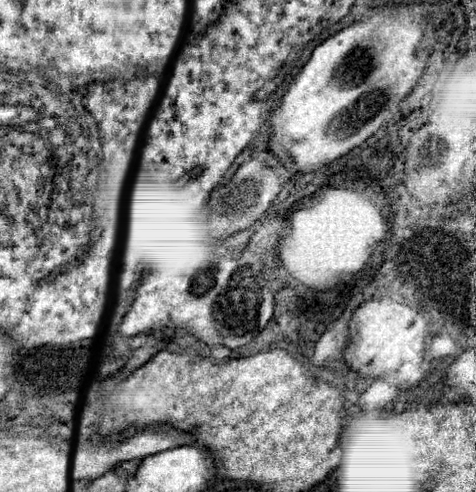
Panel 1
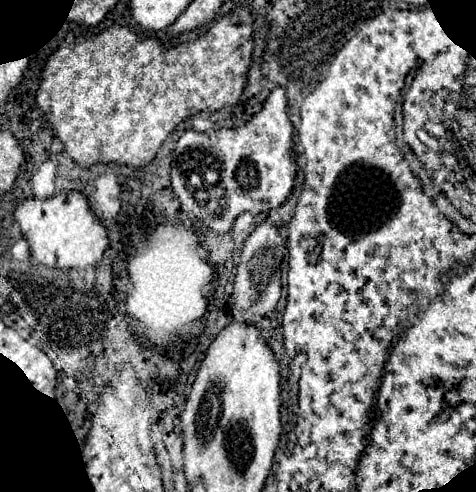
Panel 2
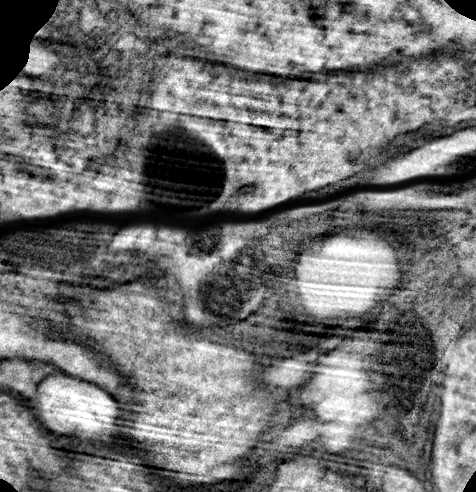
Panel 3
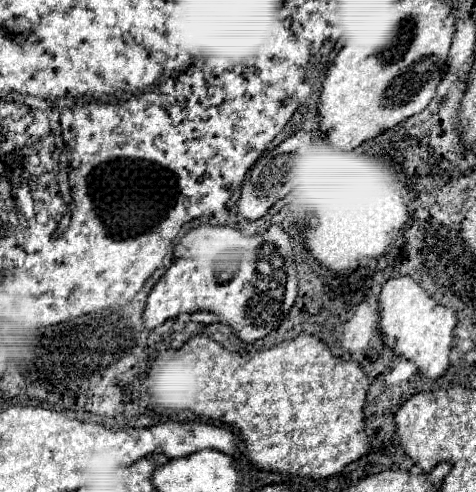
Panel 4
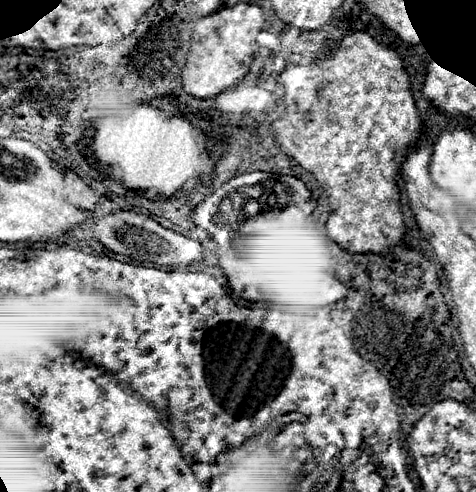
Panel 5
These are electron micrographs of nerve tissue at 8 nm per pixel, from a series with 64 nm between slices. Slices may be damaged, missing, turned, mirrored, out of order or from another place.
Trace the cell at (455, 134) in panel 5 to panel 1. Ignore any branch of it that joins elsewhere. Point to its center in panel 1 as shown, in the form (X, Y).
(164, 481)

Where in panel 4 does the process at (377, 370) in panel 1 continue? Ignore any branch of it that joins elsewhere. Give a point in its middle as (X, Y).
(412, 326)

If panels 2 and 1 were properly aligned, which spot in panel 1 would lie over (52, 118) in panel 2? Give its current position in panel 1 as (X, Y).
(340, 434)

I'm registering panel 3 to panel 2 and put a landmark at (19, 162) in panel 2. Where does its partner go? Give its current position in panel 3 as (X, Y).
(287, 467)

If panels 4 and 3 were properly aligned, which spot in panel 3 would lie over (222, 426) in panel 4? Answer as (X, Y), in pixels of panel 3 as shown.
(129, 379)

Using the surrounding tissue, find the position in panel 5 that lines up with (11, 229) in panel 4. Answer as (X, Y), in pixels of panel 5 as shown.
(325, 456)

